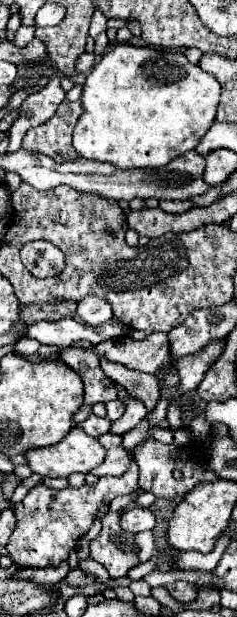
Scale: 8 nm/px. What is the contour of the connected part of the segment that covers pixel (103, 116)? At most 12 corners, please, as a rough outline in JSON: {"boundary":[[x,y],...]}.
{"boundary":[[116,45],[92,67],[80,157],[164,167],[216,117],[184,53]]}

